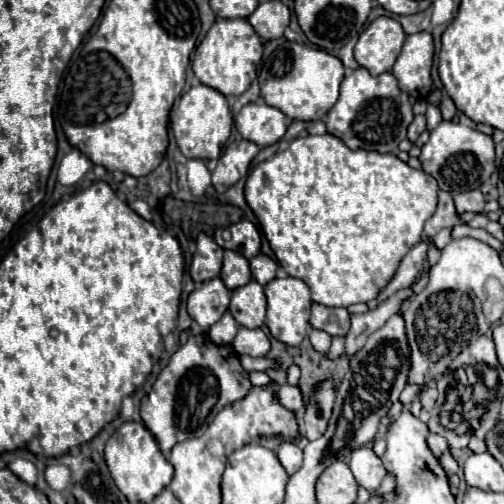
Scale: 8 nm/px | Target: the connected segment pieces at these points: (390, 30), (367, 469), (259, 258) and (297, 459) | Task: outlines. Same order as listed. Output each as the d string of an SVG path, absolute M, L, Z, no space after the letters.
M377 17L359 35L355 45L355 61L371 75L391 71L405 41L403 27L391 17Z
M359 447L351 453L349 457L349 467L357 479L357 483L361 487L365 487L367 491L375 491L383 477L387 475L381 459L373 453L371 447Z
M255 255L249 259L249 265L251 265L251 273L253 273L253 279L259 281L261 285L267 285L269 281L275 279L275 271L277 271L277 263L267 257L267 255Z
M283 441L277 451L277 457L289 475L293 475L303 465L303 451L293 441Z

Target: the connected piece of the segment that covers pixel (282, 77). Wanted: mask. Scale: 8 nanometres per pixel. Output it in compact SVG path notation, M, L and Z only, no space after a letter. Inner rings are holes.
M281 39L277 49L263 61L259 73L261 97L267 105L283 111L289 119L317 121L327 115L339 97L343 79L343 63L321 49Z

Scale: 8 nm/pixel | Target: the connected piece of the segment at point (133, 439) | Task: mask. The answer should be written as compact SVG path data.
M135 421L123 423L105 445L105 461L107 461L107 467L111 471L115 485L129 501L149 503L173 479L171 463L163 457L155 437L143 423L135 423Z

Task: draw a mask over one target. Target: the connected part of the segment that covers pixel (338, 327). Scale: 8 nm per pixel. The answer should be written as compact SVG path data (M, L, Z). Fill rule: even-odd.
M311 305L311 327L327 331L329 335L347 335L349 331L349 311L343 307Z

